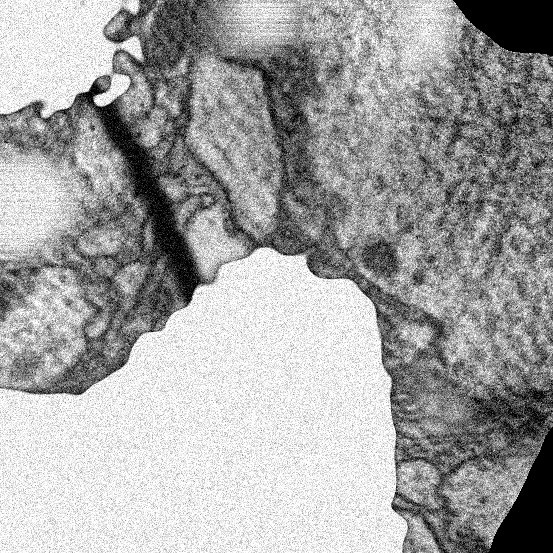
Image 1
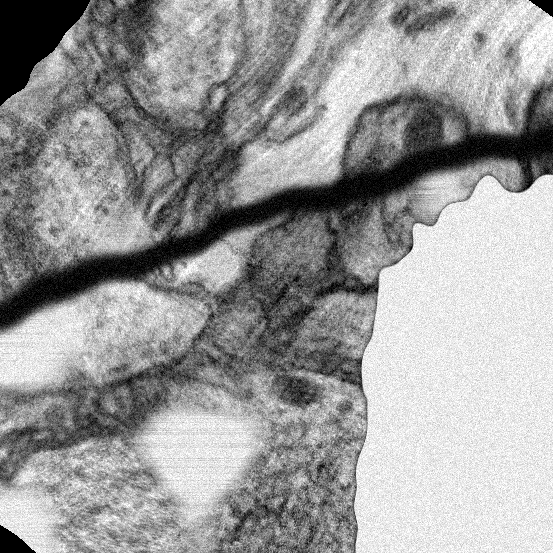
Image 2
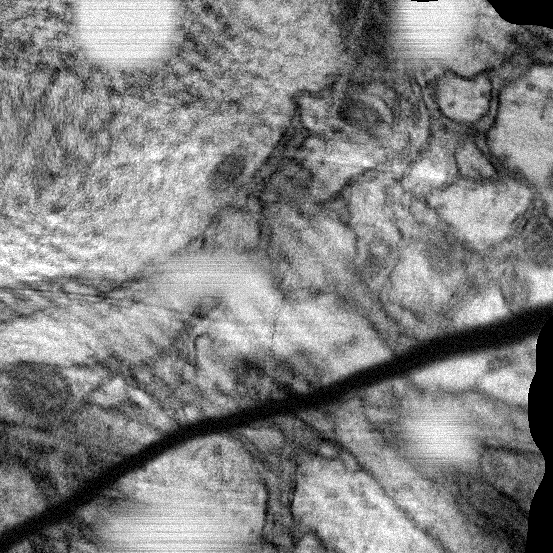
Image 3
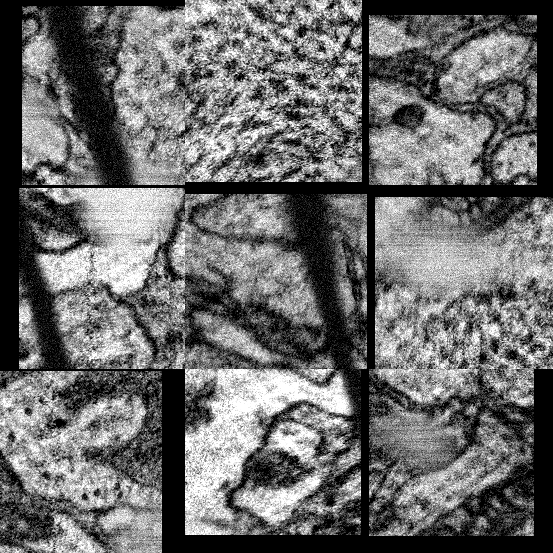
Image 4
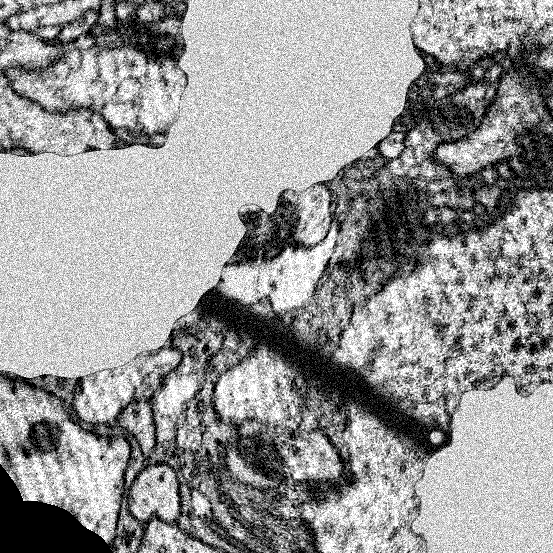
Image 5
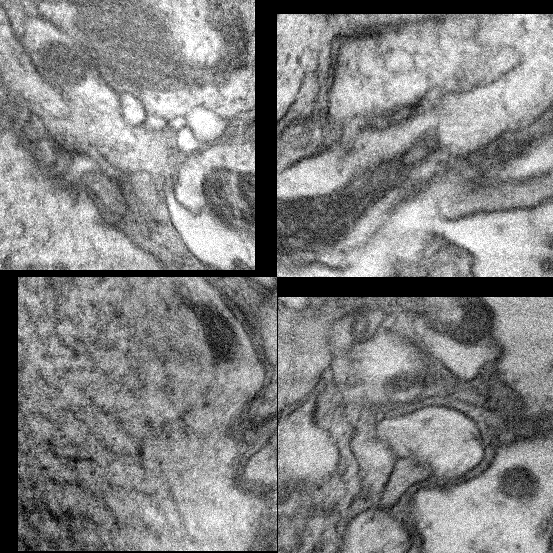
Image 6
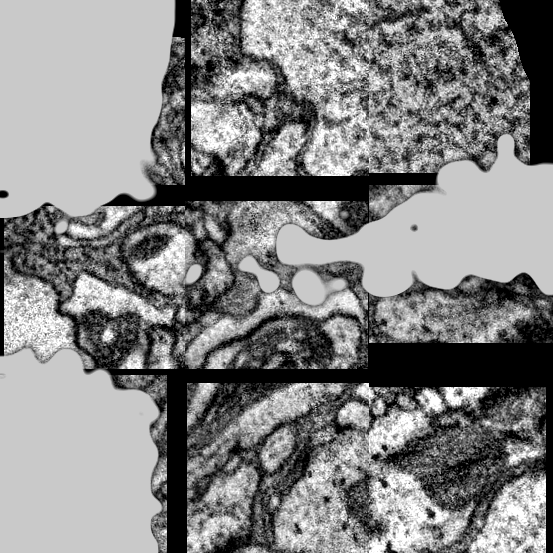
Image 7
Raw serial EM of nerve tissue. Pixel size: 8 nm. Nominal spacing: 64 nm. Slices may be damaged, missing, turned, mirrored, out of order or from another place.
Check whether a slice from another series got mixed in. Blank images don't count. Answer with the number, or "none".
none

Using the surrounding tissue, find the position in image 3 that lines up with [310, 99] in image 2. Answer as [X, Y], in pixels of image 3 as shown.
[400, 387]

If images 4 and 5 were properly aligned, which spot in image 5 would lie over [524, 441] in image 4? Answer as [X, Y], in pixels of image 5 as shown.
[544, 114]

